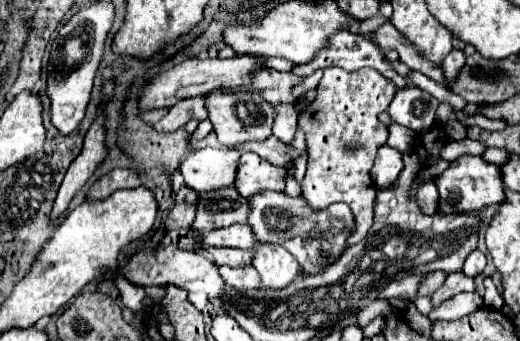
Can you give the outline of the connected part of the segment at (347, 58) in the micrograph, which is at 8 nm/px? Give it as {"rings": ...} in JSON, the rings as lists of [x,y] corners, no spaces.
{"rings":[[[351,32],[335,34],[335,38],[331,40],[331,50],[327,50],[327,54],[319,54],[315,62],[295,66],[293,74],[297,74],[299,78],[305,78],[305,76],[315,74],[317,70],[327,70],[333,66],[343,68],[345,72],[357,72],[361,68],[375,68],[385,78],[395,82],[395,86],[399,80],[397,72],[393,70],[391,62],[385,58],[383,50],[367,36],[351,34]]]}

